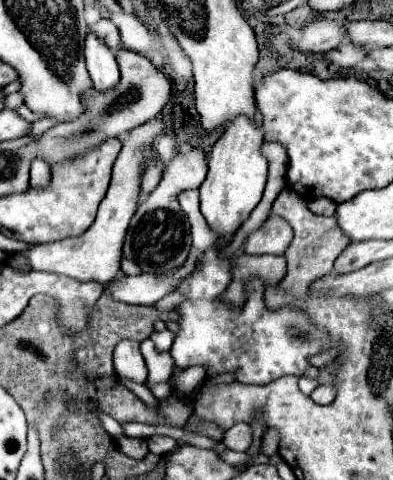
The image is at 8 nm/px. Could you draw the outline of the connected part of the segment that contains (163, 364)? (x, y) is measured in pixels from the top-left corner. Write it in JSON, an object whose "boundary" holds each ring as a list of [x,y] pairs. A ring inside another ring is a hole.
{"boundary":[[[144,340],[140,342],[140,352],[146,360],[146,366],[148,366],[148,384],[154,386],[154,384],[162,384],[162,382],[168,382],[170,376],[172,376],[172,368],[174,368],[174,360],[168,352],[160,354],[156,352],[154,348],[154,342],[152,340]]]}

